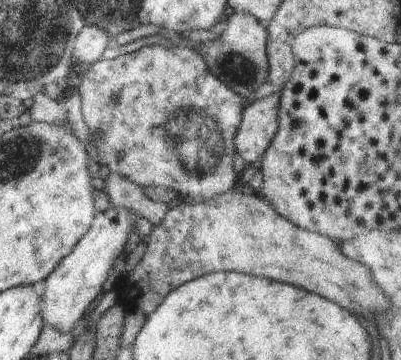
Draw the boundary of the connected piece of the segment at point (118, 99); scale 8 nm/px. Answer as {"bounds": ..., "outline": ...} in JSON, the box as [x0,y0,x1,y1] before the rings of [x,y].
{"bounds":[74,45,246,201],"outline":[[[161,45],[145,46],[138,51],[122,54],[113,59],[101,59],[98,62],[90,64],[88,70],[78,77],[75,81],[74,88],[81,95],[82,114],[87,127],[99,133],[97,140],[97,151],[99,151],[99,164],[104,170],[110,170],[133,183],[137,183],[139,187],[154,185],[155,187],[169,187],[177,192],[179,199],[189,198],[193,201],[207,201],[213,199],[215,195],[223,195],[236,190],[238,181],[237,173],[233,170],[233,157],[235,157],[236,149],[234,146],[234,137],[239,127],[242,111],[246,101],[240,95],[237,95],[230,87],[227,87],[218,77],[215,77],[209,71],[205,59],[199,55],[194,47],[176,45],[167,49]]]}

